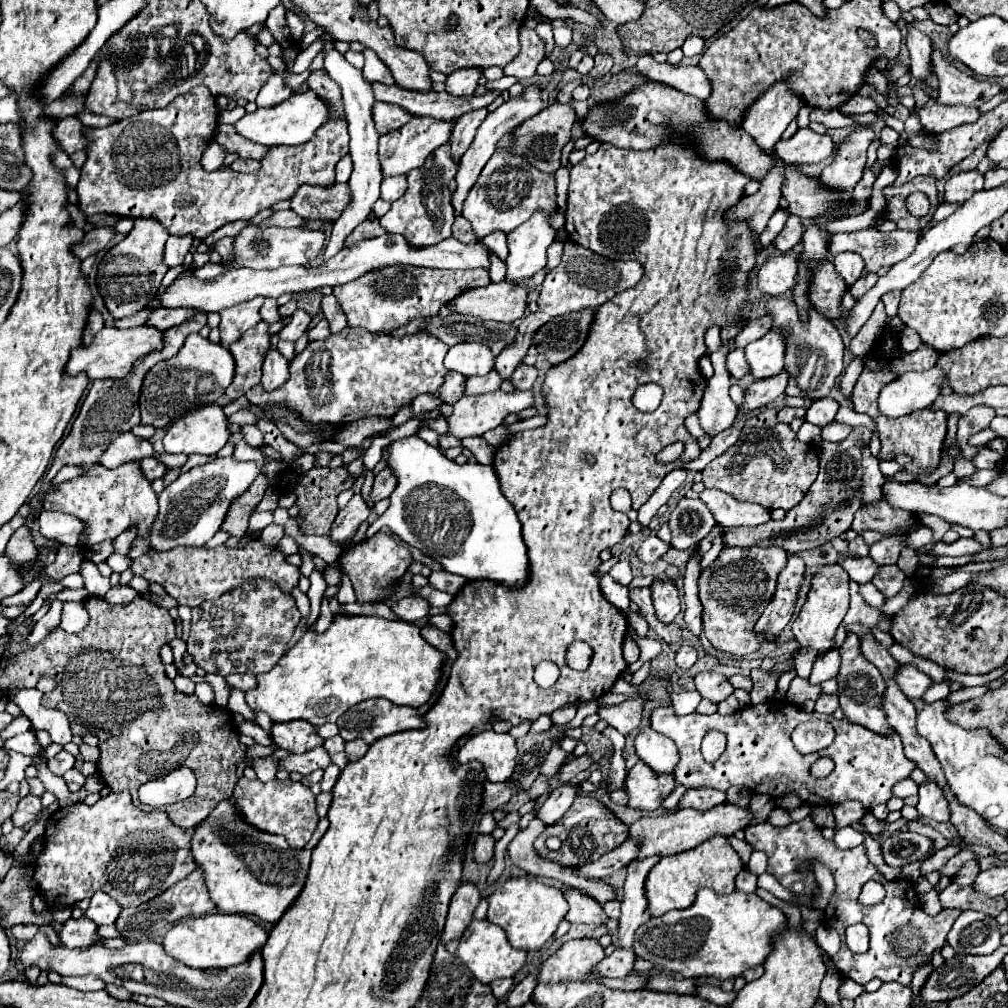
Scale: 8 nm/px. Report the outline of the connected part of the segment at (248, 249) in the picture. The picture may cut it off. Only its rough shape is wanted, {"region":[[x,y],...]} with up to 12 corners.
{"region":[[242,229],[232,265],[306,265],[324,231]]}

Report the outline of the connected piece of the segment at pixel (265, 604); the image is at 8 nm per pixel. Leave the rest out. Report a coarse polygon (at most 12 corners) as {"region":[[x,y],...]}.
{"region":[[252,579],[192,609],[206,673],[266,673],[300,623]]}

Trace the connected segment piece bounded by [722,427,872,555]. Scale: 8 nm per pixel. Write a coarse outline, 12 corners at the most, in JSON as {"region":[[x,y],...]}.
{"region":[[858,435],[820,443],[820,471],[782,521],[732,527],[724,547],[814,549],[860,509]]}

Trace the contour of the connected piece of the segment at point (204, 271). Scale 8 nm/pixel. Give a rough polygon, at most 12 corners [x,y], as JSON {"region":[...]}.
{"region":[[208,261],[196,271],[196,279],[214,279],[222,265]]}

